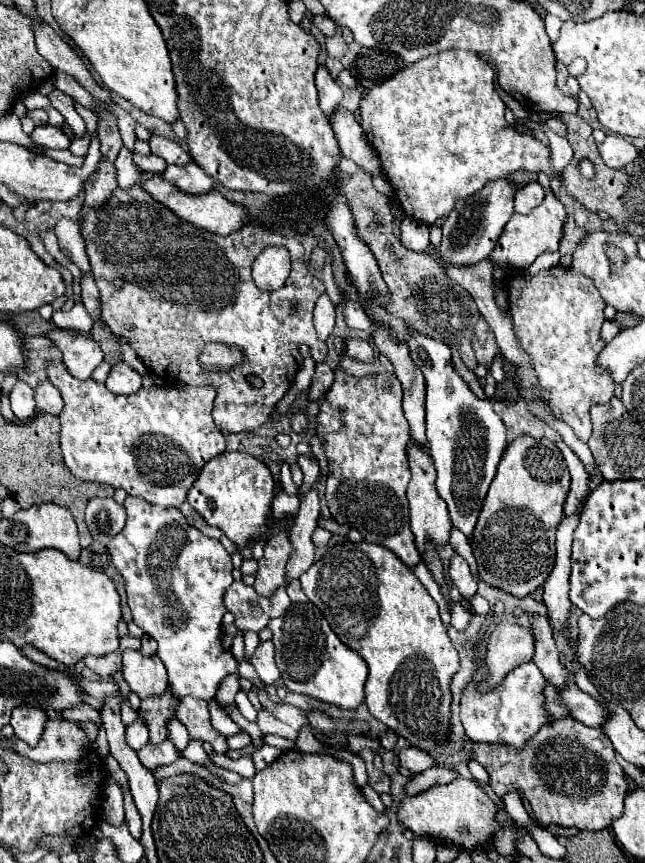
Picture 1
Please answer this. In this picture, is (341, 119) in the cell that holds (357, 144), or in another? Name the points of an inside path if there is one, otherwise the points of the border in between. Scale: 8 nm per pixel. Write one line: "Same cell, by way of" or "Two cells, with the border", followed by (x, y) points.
Same cell, by way of (348, 133)

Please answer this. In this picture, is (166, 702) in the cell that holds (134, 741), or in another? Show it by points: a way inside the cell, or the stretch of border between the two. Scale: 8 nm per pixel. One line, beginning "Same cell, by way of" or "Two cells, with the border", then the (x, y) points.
Two cells, with the border (138, 710), (141, 712), (141, 715), (145, 718), (145, 721), (148, 723), (149, 742)

